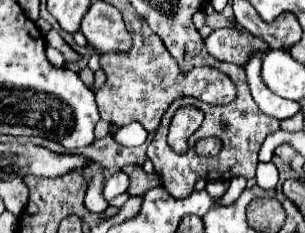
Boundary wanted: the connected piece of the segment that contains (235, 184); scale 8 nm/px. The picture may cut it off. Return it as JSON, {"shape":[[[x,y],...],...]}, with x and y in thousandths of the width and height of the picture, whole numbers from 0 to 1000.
{"shape":[[[770,760],[757,785],[751,785],[751,811],[744,811],[744,837],[718,863],[725,880],[751,880],[751,871],[764,871],[784,837],[807,807],[810,773],[800,760]]]}

